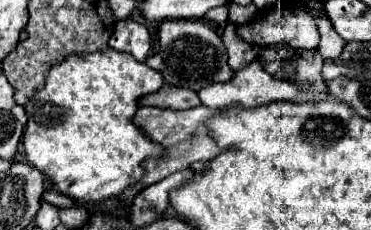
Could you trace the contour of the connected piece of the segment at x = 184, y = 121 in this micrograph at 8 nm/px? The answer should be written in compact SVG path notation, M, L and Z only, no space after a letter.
M141 106L137 110L137 124L141 124L141 128L145 128L147 136L151 140L157 140L159 144L165 144L165 148L169 148L169 154L161 160L147 160L145 162L145 180L141 180L141 184L135 184L133 188L129 188L129 192L125 192L125 196L121 196L127 204L133 202L135 194L141 192L139 188L147 188L149 184L155 184L159 180L163 180L165 176L179 172L179 170L187 170L193 162L203 160L209 162L213 158L219 156L219 146L215 142L215 138L209 134L211 130L207 128L207 120L217 116L215 110L207 108L207 106L197 106L197 108L189 108L189 110L171 110L171 108L149 108L149 106Z

